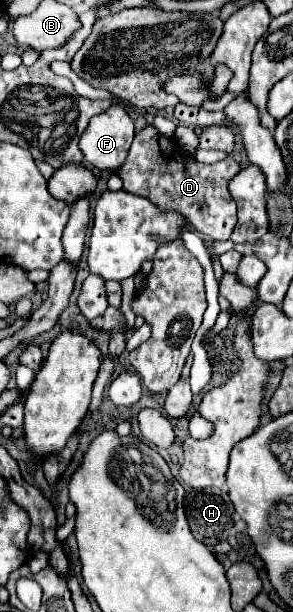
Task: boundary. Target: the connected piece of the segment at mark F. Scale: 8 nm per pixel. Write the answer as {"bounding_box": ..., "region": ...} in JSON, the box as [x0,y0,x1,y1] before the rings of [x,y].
{"bounding_box":[80,105,134,169],"region":[[[112,105],[108,111],[90,119],[82,139],[80,151],[92,167],[120,169],[134,137],[134,123],[122,105]]]}

